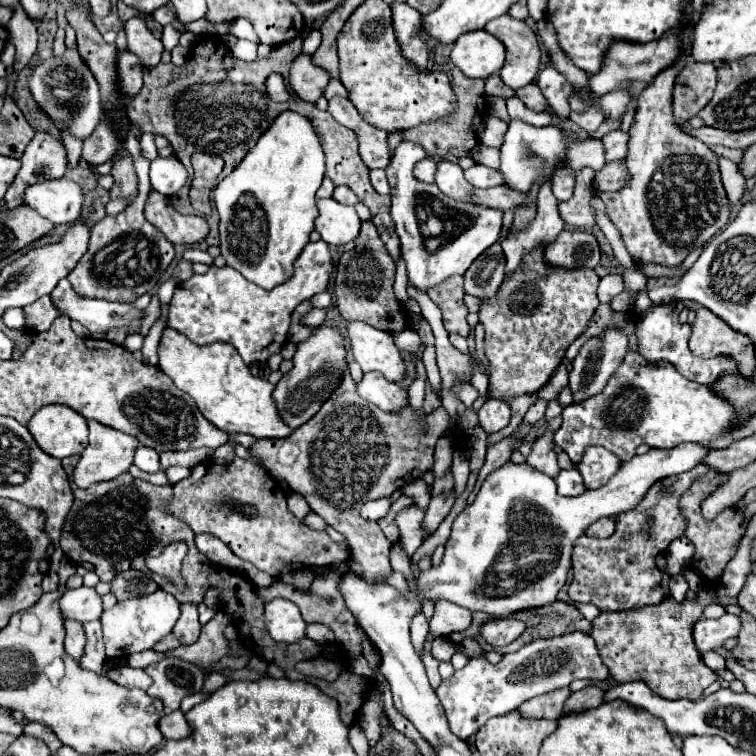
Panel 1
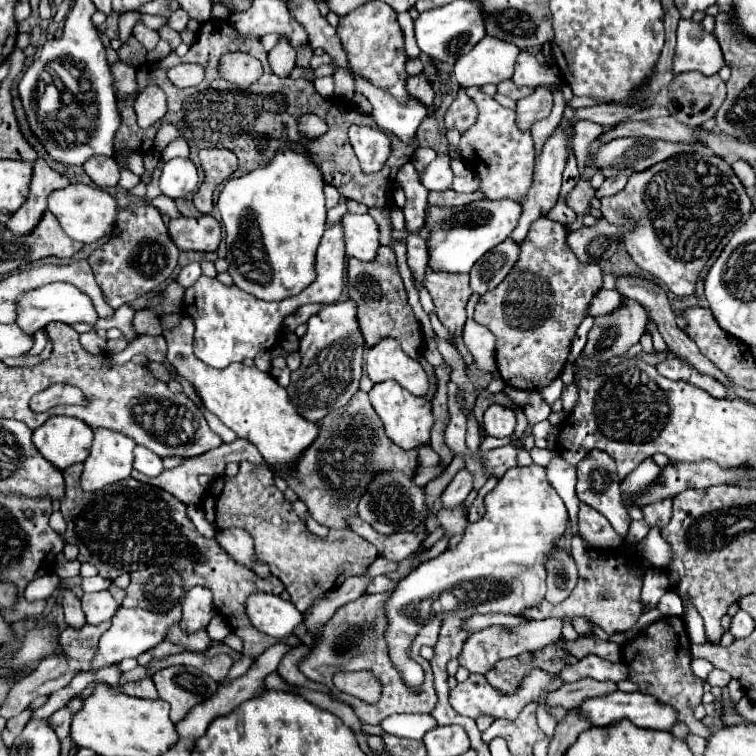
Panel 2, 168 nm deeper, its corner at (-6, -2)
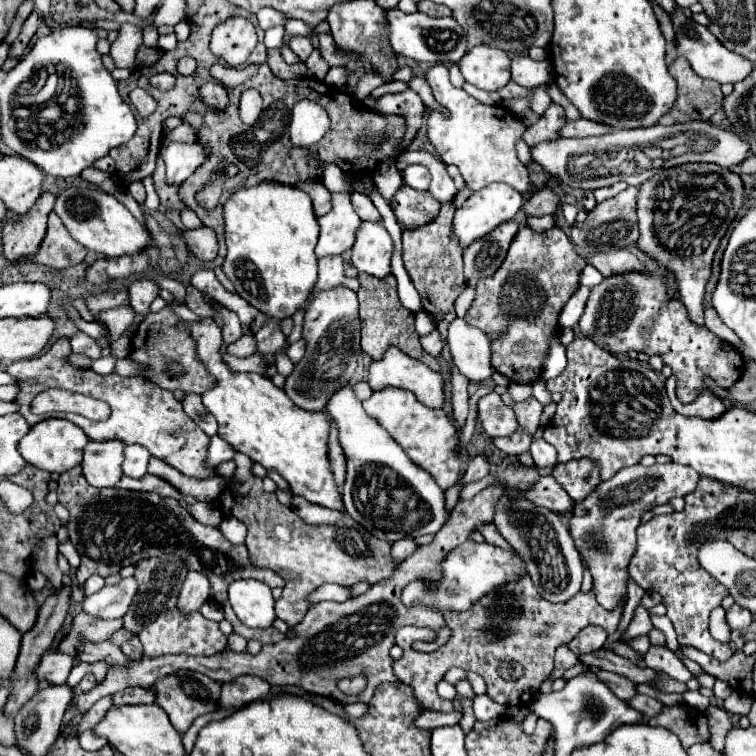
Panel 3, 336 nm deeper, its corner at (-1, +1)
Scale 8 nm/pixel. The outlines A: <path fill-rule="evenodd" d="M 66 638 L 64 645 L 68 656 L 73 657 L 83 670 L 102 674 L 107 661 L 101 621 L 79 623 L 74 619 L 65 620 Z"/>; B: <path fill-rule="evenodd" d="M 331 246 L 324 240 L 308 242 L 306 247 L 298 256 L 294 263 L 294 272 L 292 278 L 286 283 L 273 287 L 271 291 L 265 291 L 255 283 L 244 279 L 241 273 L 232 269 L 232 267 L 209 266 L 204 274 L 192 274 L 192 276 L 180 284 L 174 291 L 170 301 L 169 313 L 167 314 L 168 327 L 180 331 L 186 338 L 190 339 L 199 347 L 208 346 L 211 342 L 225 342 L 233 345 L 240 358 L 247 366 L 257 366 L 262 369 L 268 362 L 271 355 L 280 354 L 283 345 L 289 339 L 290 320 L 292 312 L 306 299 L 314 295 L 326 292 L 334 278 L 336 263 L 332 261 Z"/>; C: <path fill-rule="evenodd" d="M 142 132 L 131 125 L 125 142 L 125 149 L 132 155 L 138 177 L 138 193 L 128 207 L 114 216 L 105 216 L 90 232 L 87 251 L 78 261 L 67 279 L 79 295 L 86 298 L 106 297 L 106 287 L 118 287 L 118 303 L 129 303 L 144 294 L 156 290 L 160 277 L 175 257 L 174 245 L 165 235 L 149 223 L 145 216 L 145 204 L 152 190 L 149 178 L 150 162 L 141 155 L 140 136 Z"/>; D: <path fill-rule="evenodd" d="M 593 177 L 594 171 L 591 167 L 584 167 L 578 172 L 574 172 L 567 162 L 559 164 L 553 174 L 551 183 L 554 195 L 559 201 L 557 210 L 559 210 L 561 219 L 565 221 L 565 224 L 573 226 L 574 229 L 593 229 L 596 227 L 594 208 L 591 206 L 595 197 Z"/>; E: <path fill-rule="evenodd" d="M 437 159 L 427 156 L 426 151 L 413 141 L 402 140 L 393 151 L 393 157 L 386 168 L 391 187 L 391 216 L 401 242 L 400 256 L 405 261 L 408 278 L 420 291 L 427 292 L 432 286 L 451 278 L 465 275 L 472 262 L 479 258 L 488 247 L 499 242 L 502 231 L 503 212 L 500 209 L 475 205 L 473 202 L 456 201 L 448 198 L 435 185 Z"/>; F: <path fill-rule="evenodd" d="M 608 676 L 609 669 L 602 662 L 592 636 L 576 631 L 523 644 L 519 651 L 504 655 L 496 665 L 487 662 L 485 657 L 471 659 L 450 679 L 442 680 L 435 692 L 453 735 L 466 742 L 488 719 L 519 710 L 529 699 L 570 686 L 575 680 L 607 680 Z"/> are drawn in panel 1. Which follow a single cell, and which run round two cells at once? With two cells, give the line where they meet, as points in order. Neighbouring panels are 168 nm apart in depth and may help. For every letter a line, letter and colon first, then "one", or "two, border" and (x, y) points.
A: two, border (83, 624), (85, 643), (79, 660)
B: one
C: one
D: two, border (575, 172), (572, 196), (567, 200), (559, 202)
E: two, border (427, 156), (422, 158), (413, 167), (412, 171), (420, 181), (434, 184)
F: one

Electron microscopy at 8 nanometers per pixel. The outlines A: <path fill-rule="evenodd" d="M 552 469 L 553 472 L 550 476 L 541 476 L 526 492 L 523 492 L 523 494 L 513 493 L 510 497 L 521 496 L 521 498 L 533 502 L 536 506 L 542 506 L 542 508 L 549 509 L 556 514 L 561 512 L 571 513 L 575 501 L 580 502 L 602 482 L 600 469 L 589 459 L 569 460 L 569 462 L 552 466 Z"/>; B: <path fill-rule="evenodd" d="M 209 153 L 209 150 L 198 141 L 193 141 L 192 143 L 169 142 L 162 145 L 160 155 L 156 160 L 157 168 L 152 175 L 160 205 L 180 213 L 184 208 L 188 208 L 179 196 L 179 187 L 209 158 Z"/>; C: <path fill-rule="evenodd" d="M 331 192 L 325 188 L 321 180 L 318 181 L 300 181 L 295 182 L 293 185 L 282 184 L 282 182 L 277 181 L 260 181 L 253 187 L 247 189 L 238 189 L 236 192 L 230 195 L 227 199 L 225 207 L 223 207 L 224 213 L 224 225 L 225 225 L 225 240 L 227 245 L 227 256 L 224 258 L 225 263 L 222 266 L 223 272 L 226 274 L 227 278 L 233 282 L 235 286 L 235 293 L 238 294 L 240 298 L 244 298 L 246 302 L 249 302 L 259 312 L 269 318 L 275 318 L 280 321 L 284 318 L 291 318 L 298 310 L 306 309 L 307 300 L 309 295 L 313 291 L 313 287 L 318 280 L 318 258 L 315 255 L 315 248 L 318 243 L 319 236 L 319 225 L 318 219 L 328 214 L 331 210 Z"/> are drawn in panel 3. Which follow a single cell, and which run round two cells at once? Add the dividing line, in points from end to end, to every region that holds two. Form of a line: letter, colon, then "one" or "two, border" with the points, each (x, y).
A: two, border (550, 476), (561, 488), (574, 501)
B: two, border (160, 154), (165, 164), (165, 178), (169, 182), (179, 185)
C: two, border (291, 185), (302, 189), (308, 195), (312, 203), (312, 212), (317, 219)

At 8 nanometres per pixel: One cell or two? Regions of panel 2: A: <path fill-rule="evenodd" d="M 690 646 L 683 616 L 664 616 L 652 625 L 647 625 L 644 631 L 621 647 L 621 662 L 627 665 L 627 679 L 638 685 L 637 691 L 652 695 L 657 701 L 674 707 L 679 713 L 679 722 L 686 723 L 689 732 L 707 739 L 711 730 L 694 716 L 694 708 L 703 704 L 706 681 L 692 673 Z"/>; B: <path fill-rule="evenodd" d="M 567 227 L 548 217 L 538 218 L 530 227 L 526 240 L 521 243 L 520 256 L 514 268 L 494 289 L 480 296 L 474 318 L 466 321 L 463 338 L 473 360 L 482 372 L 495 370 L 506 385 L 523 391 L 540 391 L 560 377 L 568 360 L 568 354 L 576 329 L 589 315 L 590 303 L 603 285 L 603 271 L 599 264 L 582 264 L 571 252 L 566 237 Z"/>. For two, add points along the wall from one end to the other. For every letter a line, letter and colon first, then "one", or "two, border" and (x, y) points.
A: one
B: two, border (473, 318), (484, 325), (495, 339), (494, 361), (497, 369)

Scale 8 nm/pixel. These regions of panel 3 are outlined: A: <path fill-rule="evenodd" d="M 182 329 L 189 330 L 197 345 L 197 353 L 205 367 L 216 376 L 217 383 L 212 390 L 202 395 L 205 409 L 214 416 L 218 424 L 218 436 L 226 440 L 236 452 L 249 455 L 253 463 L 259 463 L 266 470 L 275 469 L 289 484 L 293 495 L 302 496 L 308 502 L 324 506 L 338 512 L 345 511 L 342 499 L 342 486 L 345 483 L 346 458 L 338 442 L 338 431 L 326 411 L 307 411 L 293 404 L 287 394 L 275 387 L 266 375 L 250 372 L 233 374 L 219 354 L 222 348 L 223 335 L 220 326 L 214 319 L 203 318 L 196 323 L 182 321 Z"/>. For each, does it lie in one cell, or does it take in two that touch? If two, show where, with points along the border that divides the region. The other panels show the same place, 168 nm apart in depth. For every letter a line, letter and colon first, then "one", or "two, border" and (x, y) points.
A: two, border (331, 422), (329, 424), (327, 441), (327, 457), (334, 482), (340, 489)

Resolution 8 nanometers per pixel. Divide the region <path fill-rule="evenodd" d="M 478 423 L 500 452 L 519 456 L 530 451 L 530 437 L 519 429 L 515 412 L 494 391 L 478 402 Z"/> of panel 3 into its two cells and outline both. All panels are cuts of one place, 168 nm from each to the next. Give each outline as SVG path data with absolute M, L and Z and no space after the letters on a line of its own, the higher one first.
M494 391L483 396L478 404L478 423L491 439L510 436L519 429L515 412Z
M520 429L510 436L492 438L491 442L500 452L507 455L513 454L518 457L520 454L530 451L530 437Z

